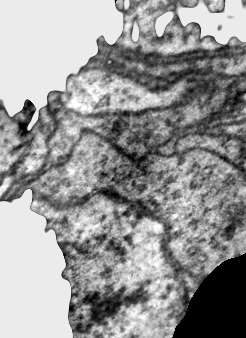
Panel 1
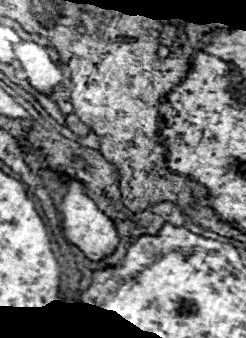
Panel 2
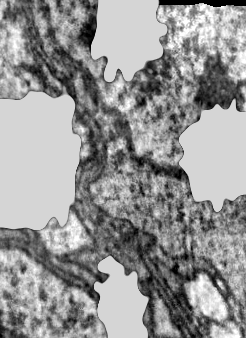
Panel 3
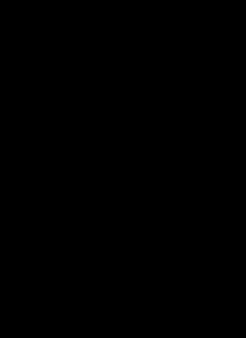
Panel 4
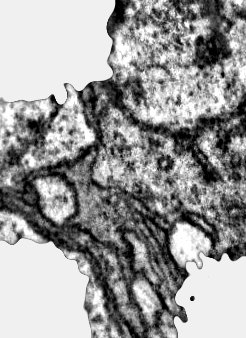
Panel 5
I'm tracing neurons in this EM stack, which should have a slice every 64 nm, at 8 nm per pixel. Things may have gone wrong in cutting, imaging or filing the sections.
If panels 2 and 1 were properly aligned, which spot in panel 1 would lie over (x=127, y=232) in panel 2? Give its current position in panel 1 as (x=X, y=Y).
(x=71, y=120)

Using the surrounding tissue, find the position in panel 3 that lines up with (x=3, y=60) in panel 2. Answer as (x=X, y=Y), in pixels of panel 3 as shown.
(x=215, y=337)

